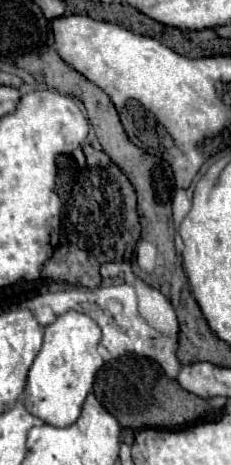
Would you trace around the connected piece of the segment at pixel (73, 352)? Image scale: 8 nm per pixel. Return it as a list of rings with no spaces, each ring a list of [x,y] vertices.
[[[75,310],[57,316],[53,324],[45,326],[43,346],[27,376],[23,398],[27,412],[57,428],[73,424],[79,418],[81,406],[95,384],[97,372],[103,368],[103,358],[97,352],[99,342],[101,328],[87,314]]]

